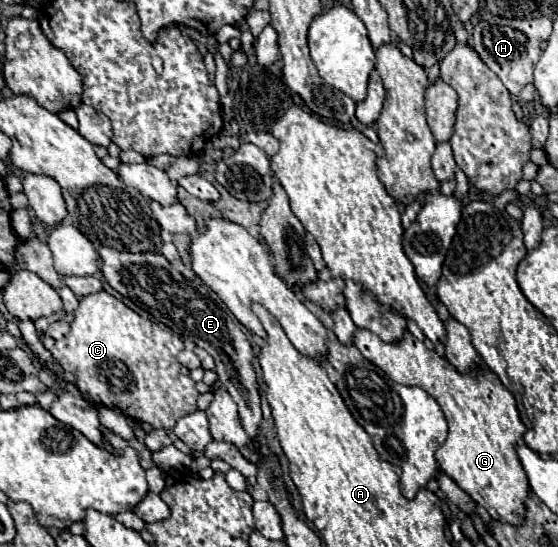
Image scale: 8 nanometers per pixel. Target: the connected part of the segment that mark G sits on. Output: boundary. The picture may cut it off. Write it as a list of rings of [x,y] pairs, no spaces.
[[[370,330],[356,332],[356,348],[384,370],[394,382],[402,386],[418,386],[428,392],[438,404],[448,422],[446,442],[438,448],[436,460],[470,498],[486,508],[486,512],[504,524],[520,526],[526,514],[528,478],[518,460],[516,446],[526,434],[526,426],[516,410],[512,392],[506,392],[498,378],[488,368],[478,368],[472,374],[460,374],[446,358],[440,358],[424,342],[416,340],[410,332],[398,344],[378,340]]]

